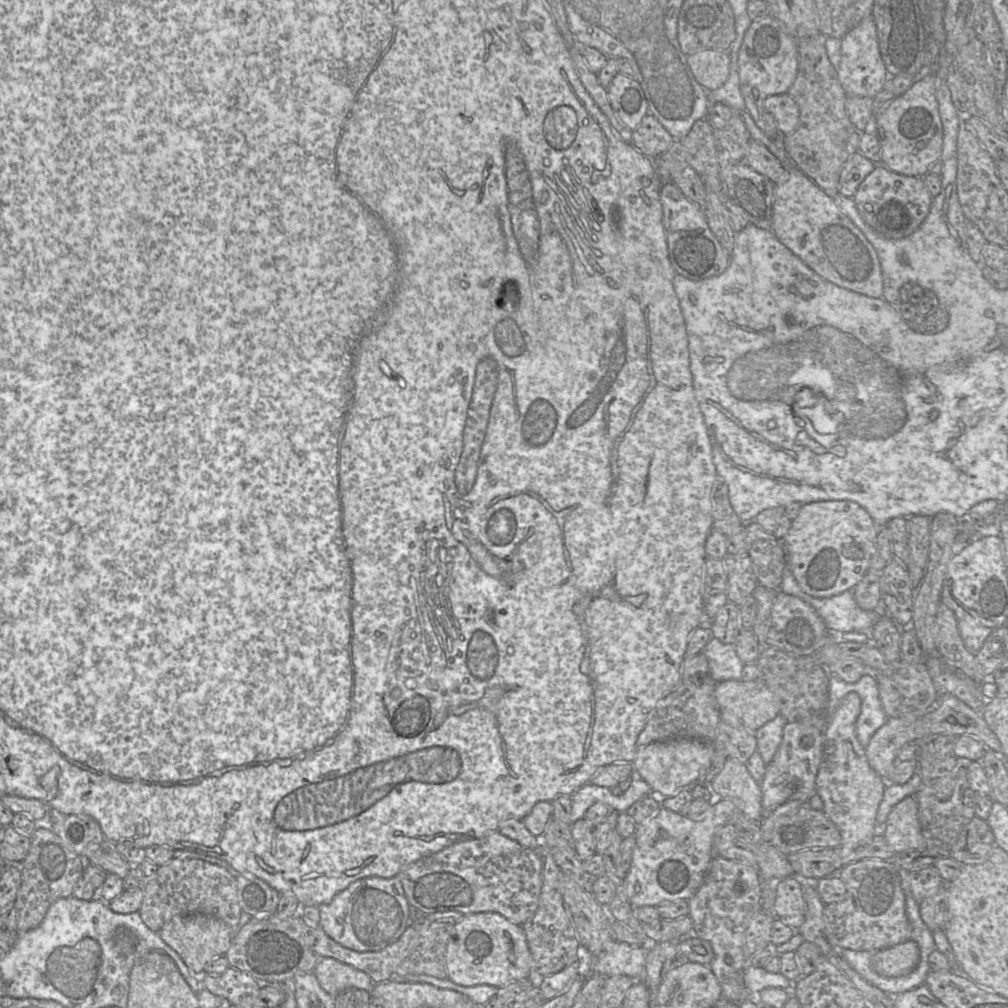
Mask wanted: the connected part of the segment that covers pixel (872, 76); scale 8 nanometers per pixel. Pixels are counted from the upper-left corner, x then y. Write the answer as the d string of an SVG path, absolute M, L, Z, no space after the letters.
M871 14L841 38L841 58L836 67L839 81L847 97L874 98L889 78L882 60L875 22Z

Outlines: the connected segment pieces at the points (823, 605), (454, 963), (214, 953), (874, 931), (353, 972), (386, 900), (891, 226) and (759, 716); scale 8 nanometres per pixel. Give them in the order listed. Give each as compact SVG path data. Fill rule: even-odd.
M787 566L783 572L780 590L786 594L796 596L812 606L824 621L828 632L833 633L835 643L858 642L873 644L873 637L868 637L860 631L865 630L867 627L873 627L882 615L888 614L887 611L882 608L882 606L875 611L866 611L861 609L857 604L853 590L847 590L839 595L829 598L813 597L802 590L792 571Z
M496 912L465 915L454 925L446 953L447 978L462 986L491 985L498 988L531 976L534 961L524 929Z
M194 914L174 917L157 932L160 938L183 960L190 972L204 975L205 965L218 956L225 956L235 931L224 921L207 915Z
M864 859L842 867L838 874L845 885L845 897L840 902L826 904L823 910L832 943L840 949L879 952L911 940L902 876L896 864Z
M330 957L319 960L313 974L320 986L333 997L347 989L371 991L375 986L365 972Z
M366 877L350 884L329 904L318 906L320 928L345 948L358 952L381 951L394 944L410 924L410 909L398 877Z
M881 164L862 181L853 197L867 224L891 239L905 238L917 230L929 213L932 199L922 178L895 173Z
M764 681L717 682L715 700L722 723L747 731L756 731L781 715L775 695Z

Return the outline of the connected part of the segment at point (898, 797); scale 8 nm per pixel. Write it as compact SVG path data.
M916 772L905 784L888 782L877 812L876 835L883 835L886 819L893 807L907 797L914 797L921 787L921 777Z

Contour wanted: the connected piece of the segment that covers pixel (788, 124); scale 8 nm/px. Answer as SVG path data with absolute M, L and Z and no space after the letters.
M787 93L767 97L763 107L773 116L776 128L782 136L786 137L796 129L799 123L799 109Z

